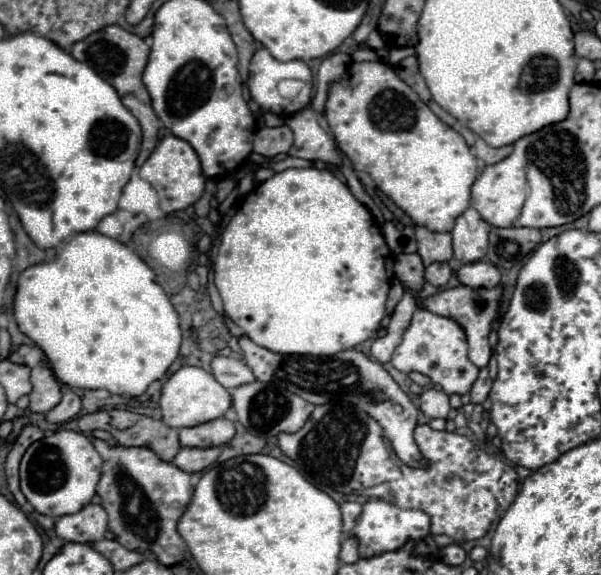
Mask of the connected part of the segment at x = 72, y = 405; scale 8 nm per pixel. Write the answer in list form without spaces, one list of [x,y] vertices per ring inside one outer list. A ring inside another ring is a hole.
[[[65,391],[61,403],[47,413],[49,423],[65,423],[81,413],[81,397],[75,391]]]

